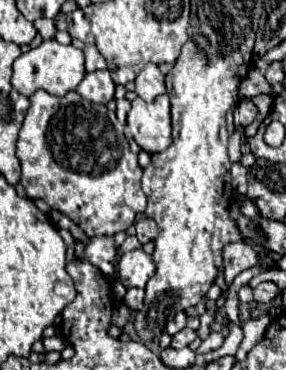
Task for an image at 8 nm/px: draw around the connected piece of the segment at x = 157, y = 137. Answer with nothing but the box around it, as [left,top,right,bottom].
[127,94,171,154]

